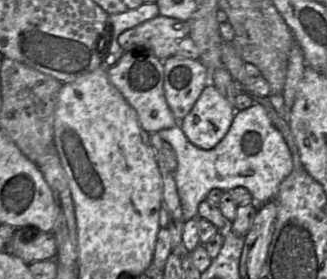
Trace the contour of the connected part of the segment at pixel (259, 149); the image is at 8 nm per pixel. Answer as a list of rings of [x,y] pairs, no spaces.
[[[259,103],[236,111],[226,136],[210,150],[194,146],[178,124],[157,134],[171,145],[177,157],[174,178],[184,222],[198,218],[198,206],[212,189],[229,192],[236,187],[244,187],[256,204],[265,204],[275,198],[280,184],[294,169],[292,155],[283,135],[271,122],[266,108]]]

